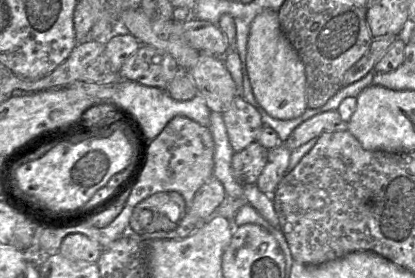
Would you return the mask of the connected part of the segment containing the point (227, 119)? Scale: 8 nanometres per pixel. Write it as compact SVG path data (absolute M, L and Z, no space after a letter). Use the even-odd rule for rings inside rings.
M237 94L232 100L223 119L230 144L234 152L240 152L257 141L264 125L258 110Z

